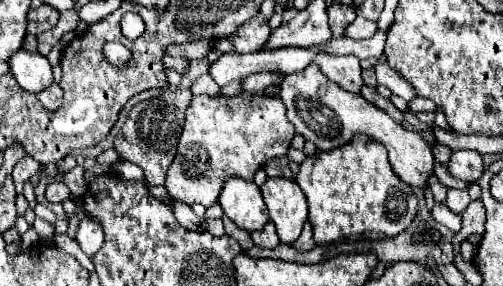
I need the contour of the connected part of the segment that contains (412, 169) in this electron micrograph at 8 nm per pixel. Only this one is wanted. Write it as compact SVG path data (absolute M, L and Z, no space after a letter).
M309 65L303 71L285 75L279 97L287 107L287 117L295 125L297 133L303 135L307 141L315 143L319 151L341 147L349 143L355 135L363 133L387 149L389 163L401 181L417 189L427 189L427 181L435 173L435 157L431 153L431 145L417 131L395 123L387 113L365 101L361 95L339 89L339 85L329 81L317 69L317 65Z

